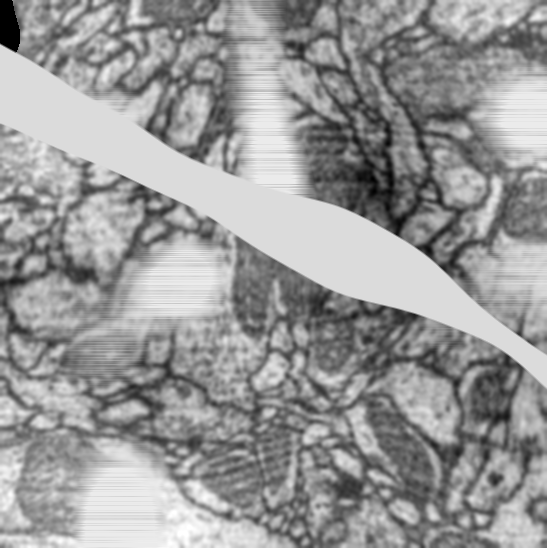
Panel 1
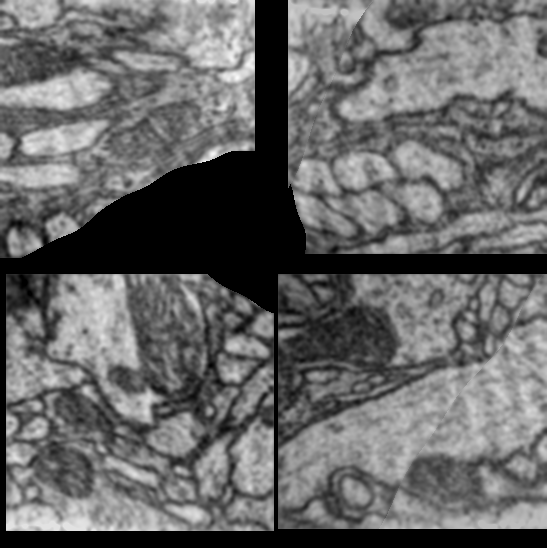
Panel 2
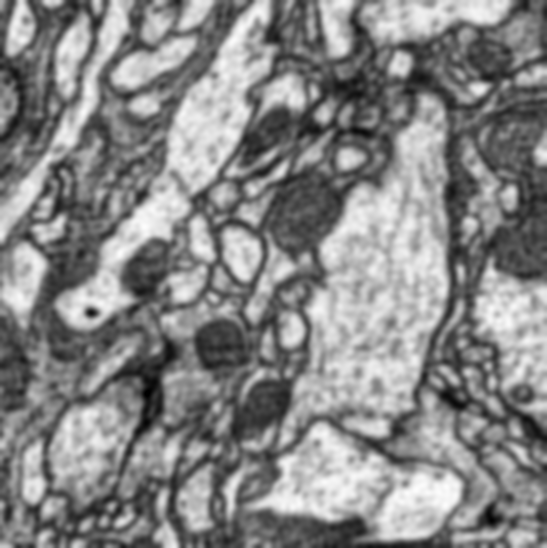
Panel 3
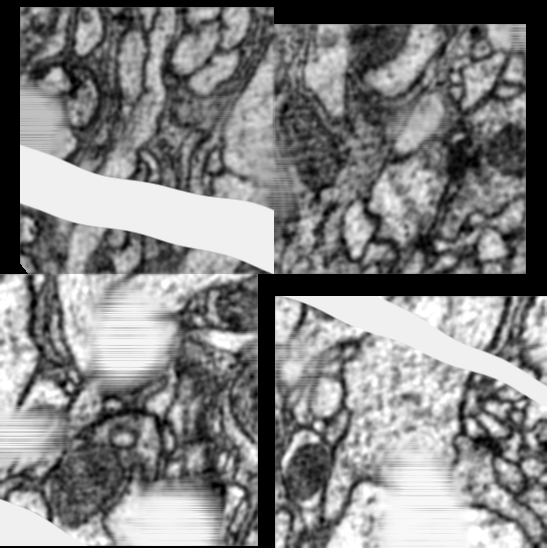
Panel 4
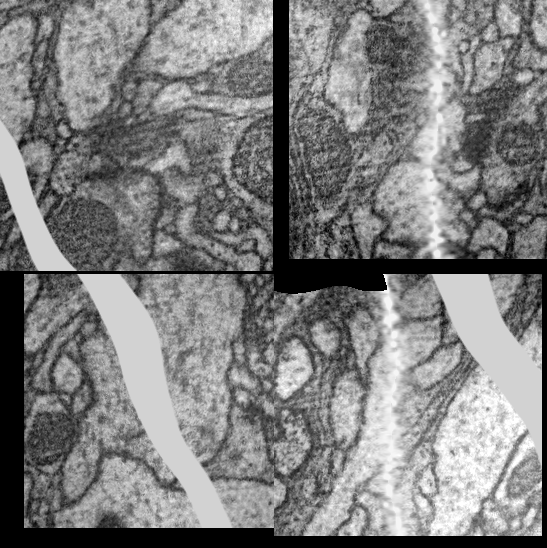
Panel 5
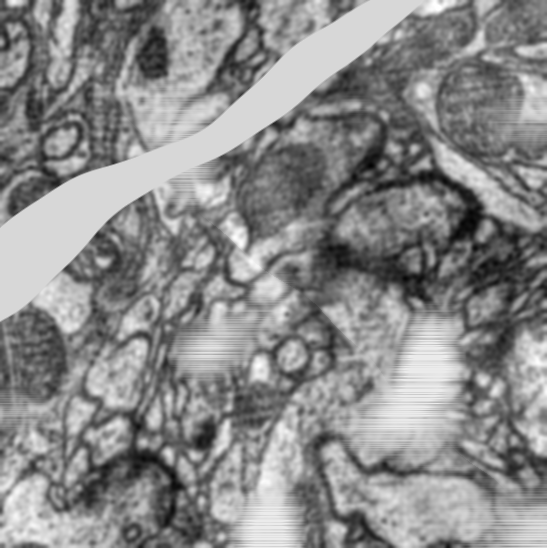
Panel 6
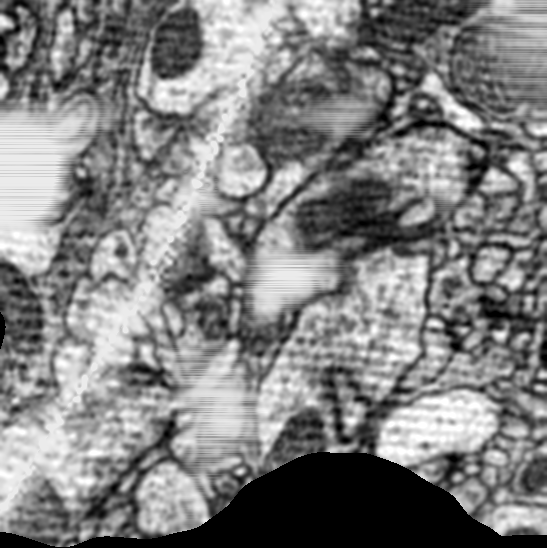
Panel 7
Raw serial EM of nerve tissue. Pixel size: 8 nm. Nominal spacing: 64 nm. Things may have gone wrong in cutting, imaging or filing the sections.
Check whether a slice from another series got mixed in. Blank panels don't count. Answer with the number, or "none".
1

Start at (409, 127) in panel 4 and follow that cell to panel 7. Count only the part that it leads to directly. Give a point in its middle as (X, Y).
(116, 254)

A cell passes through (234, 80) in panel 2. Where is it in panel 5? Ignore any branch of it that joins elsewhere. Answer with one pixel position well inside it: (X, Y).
(368, 226)

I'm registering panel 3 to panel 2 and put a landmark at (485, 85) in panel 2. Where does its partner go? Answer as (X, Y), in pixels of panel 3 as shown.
(159, 188)

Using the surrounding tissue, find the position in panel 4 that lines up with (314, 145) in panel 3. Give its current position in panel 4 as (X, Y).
(87, 426)

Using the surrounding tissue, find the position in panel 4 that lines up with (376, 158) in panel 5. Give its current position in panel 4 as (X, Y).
(369, 152)

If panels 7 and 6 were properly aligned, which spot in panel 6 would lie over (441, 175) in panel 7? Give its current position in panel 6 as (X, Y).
(429, 228)

